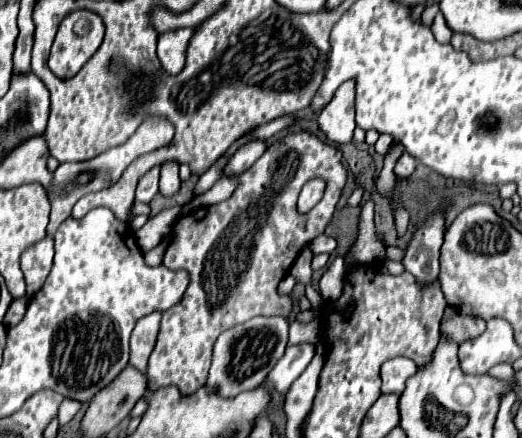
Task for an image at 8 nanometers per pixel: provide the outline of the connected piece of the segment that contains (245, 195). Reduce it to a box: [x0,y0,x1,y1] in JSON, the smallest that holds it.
[148,131,347,395]

